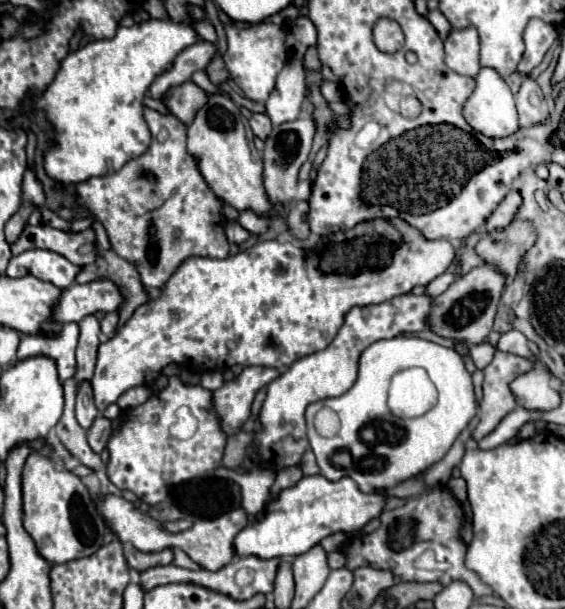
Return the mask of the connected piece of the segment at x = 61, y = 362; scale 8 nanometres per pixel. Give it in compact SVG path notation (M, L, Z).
M75 322L61 324L53 332L37 332L33 336L27 336L21 340L17 358L29 358L35 354L47 354L55 358L59 378L67 380L75 376L77 360L75 360L75 348L77 348L77 338L79 338L79 326Z

